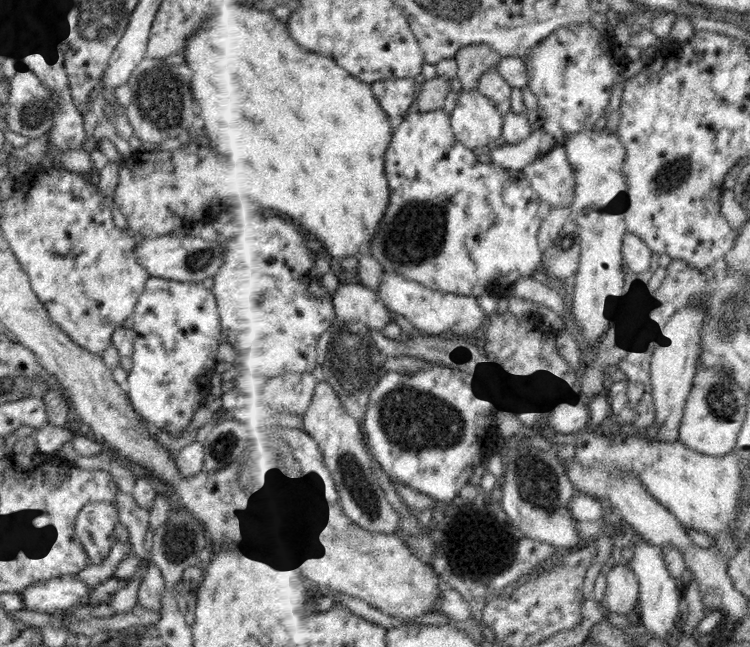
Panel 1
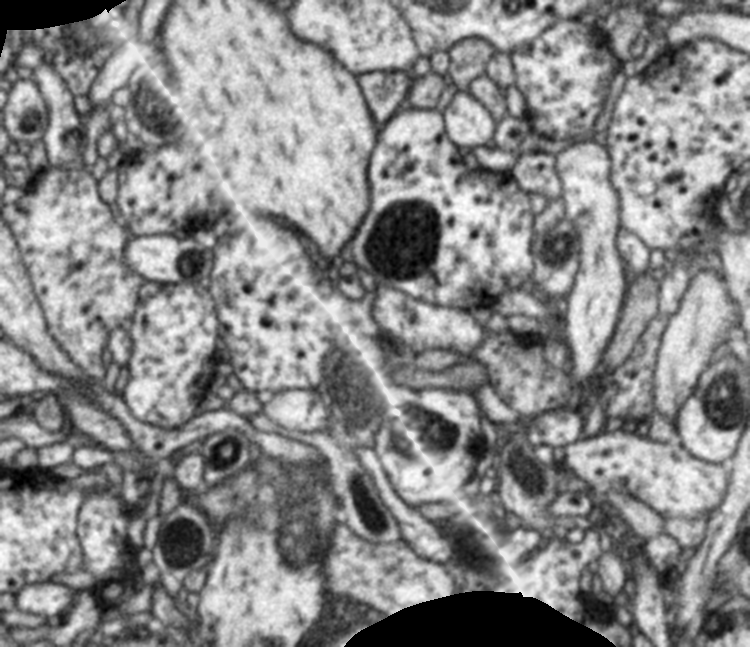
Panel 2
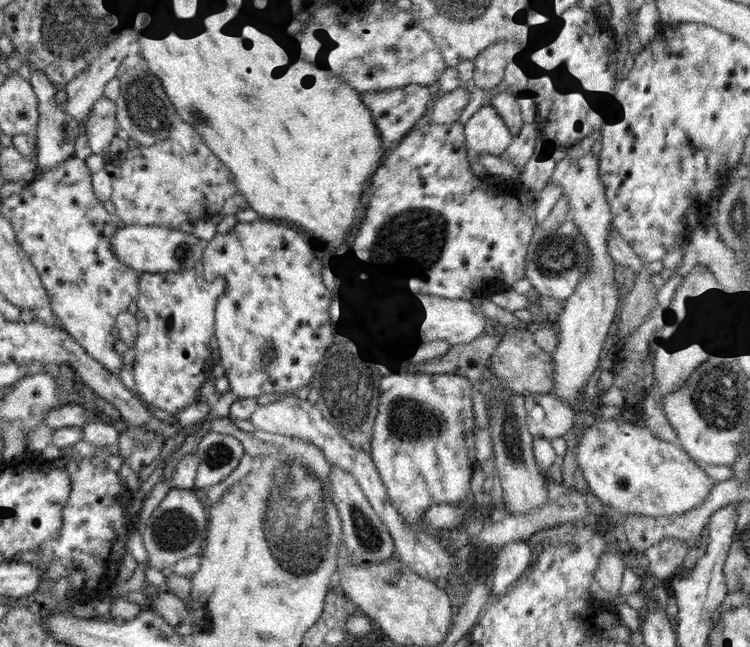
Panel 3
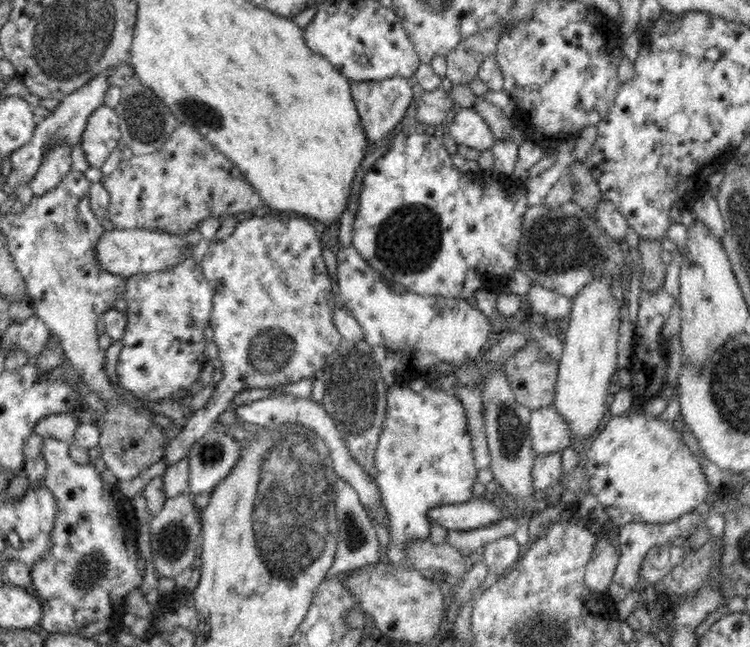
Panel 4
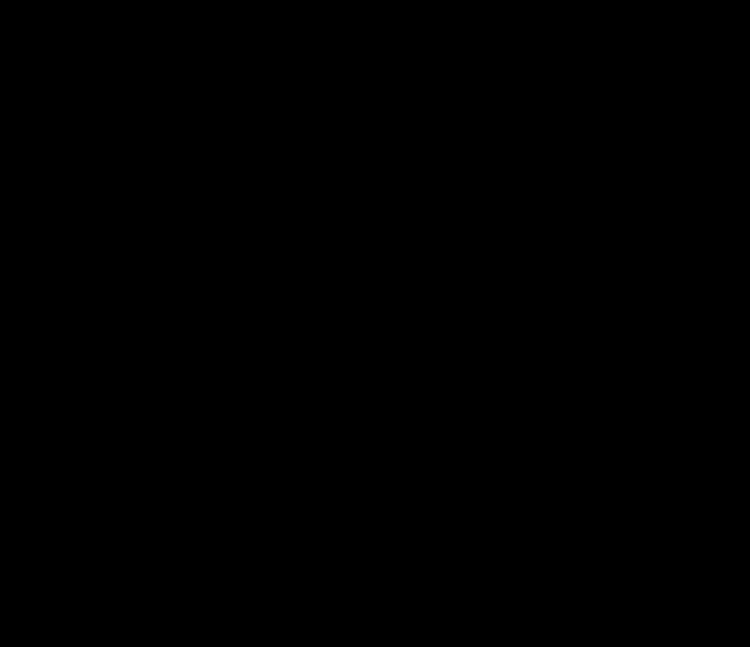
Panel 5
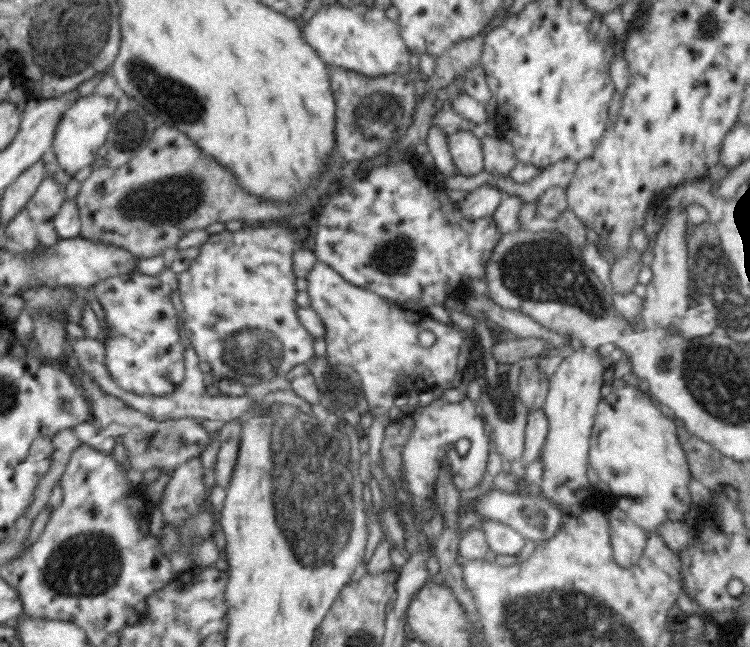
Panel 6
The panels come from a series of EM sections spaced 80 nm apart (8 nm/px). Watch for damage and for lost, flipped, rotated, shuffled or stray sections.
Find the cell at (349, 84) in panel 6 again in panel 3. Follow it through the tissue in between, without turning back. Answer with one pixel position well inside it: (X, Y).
(398, 109)

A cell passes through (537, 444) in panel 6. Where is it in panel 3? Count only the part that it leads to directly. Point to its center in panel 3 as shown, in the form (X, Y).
(548, 418)

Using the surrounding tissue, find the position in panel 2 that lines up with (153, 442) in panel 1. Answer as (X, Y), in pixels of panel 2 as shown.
(153, 448)

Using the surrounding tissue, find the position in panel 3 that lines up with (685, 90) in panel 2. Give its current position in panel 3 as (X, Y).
(675, 77)

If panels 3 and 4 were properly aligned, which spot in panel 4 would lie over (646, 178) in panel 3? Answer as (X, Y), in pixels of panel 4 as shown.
(649, 161)

